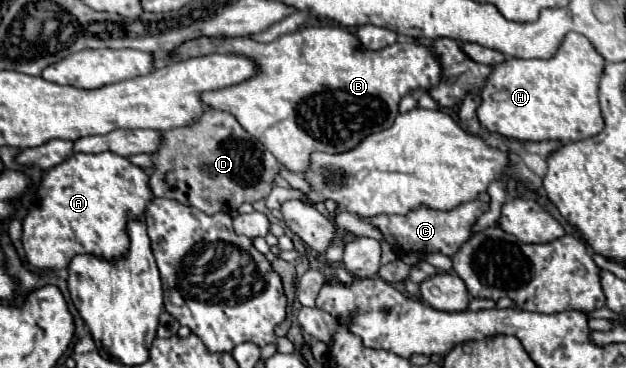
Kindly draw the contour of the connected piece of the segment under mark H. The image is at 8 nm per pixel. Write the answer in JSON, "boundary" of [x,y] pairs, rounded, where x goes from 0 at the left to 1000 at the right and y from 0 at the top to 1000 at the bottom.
{"boundary":[[[906,90],[893,139],[880,160],[816,160],[788,188],[781,236],[768,247],[768,291],[762,296],[768,345],[784,361],[807,367],[826,383],[922,383],[941,378],[963,356],[963,318],[957,296],[957,215],[963,204],[966,160],[925,90]]]}

